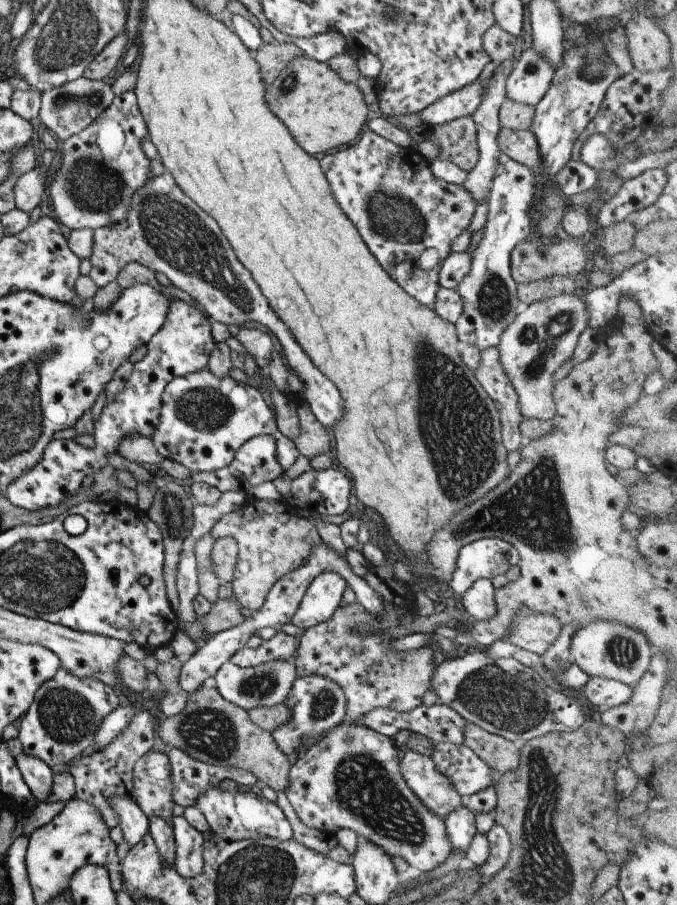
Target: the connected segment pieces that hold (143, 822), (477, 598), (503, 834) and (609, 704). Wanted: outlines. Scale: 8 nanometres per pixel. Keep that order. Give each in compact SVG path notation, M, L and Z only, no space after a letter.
M114 795L111 805L119 816L119 826L123 830L125 842L131 846L138 845L144 835L149 834L149 818L146 813L132 800L126 796Z
M478 579L462 596L461 604L475 620L487 621L497 613L495 588L490 579Z
M495 824L486 835L489 840L489 855L481 865L476 866L482 883L489 881L506 866L512 850L508 831L502 825Z
M590 677L581 693L594 704L594 708L606 711L624 704L632 696L633 688L612 679Z

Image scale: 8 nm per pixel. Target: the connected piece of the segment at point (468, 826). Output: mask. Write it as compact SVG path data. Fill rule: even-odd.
M465 802L445 816L445 825L450 842L455 850L467 852L472 837L477 833L475 814Z

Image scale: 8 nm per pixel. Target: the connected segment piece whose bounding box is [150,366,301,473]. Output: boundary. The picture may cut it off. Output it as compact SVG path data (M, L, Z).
M207 366L192 374L174 377L166 385L161 396L159 423L150 439L164 459L179 462L182 466L186 466L190 473L215 473L232 462L236 451L247 440L266 435L274 438L277 461L287 471L301 454L296 443L278 430L275 419L275 412L268 407L258 388L238 382L230 375L223 378L216 377Z

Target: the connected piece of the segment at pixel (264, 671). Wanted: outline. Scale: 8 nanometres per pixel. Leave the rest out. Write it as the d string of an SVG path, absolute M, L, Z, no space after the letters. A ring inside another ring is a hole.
M295 658L288 661L270 661L245 669L236 666L232 661L226 661L212 677L211 683L224 700L249 711L260 705L271 707L284 703L296 678Z

